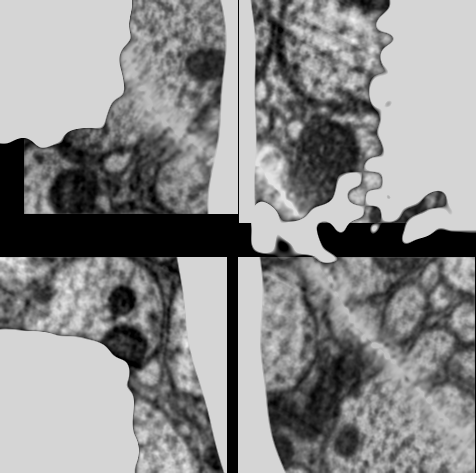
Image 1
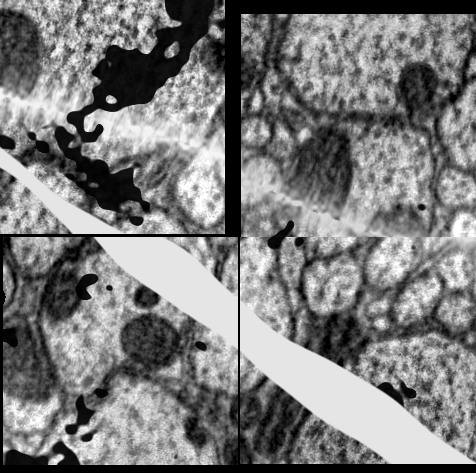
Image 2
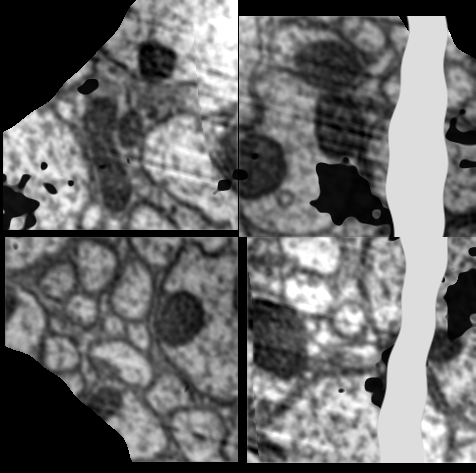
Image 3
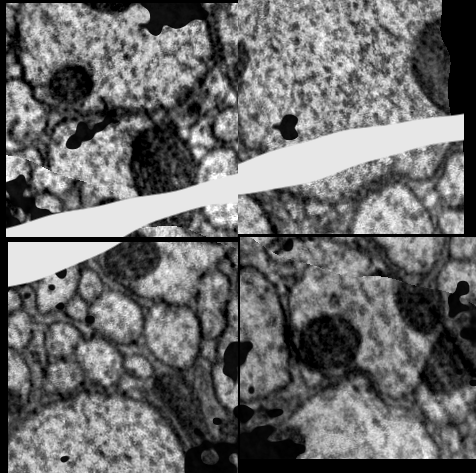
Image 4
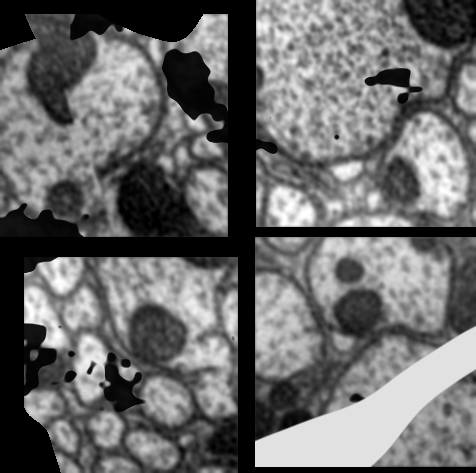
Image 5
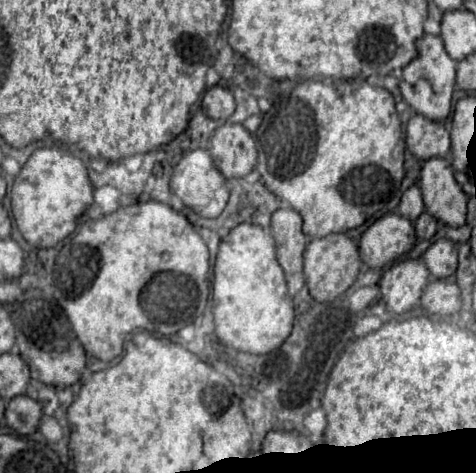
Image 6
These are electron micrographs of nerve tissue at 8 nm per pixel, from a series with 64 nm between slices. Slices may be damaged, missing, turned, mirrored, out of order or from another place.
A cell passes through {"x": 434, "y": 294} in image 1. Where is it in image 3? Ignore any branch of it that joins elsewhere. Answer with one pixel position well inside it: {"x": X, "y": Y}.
{"x": 113, "y": 325}

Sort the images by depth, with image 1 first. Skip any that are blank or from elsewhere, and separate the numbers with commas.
1, 5, 2, 4, 6, 3

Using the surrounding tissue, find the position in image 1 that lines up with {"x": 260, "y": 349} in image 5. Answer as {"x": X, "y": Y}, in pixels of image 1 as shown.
{"x": 299, "y": 349}

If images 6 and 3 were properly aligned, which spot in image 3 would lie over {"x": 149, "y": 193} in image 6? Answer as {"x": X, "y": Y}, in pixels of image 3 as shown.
{"x": 337, "y": 234}

